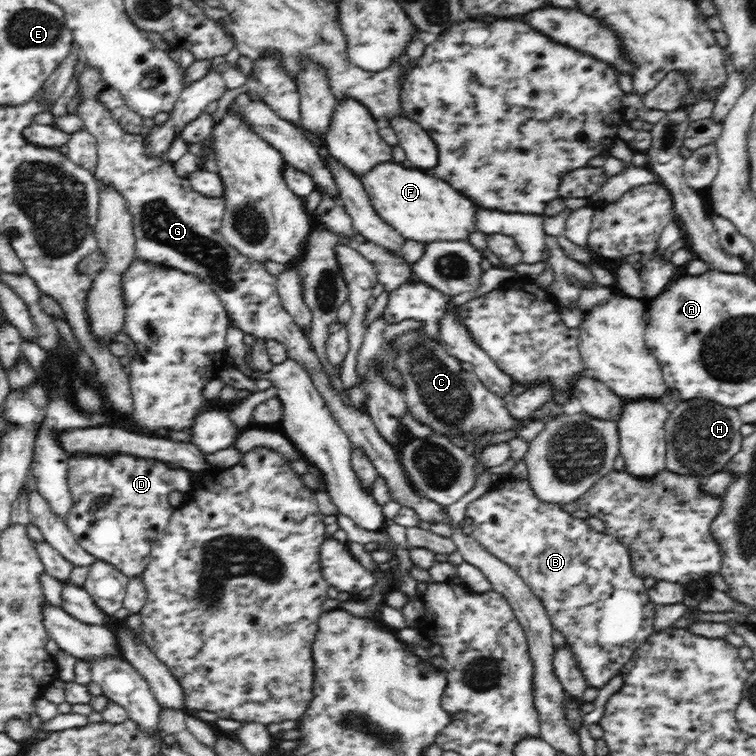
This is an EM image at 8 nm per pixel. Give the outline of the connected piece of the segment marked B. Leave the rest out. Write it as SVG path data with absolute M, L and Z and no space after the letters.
M508 475L506 479L498 483L494 488L491 488L478 499L470 502L466 507L465 518L468 518L468 516L472 518L474 532L472 532L471 536L474 538L474 541L482 545L498 560L504 561L504 564L508 564L520 578L524 579L524 582L532 589L536 597L542 601L553 624L553 628L562 632L568 646L572 649L572 653L576 657L576 662L585 676L587 686L592 686L592 688L600 690L600 688L604 688L610 682L613 676L620 673L620 670L624 668L624 664L634 655L635 650L640 648L646 642L646 639L653 634L653 622L658 606L650 600L647 593L648 589L644 587L643 579L633 573L629 550L618 539L606 535L602 531L597 532L593 528L590 528L584 519L572 517L570 513L563 511L561 506L562 504L550 504L549 502L546 503L538 500L528 479L516 480L511 475Z

